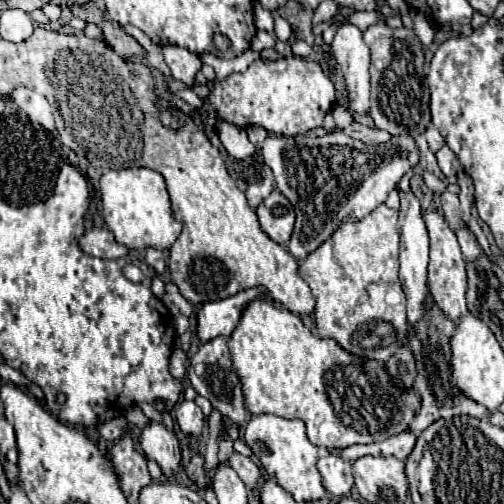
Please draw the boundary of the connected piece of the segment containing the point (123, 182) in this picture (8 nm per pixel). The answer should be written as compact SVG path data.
M146 167L106 171L100 177L100 193L102 219L120 245L132 251L144 251L146 247L164 251L178 239L182 225L172 217L166 183L158 171Z

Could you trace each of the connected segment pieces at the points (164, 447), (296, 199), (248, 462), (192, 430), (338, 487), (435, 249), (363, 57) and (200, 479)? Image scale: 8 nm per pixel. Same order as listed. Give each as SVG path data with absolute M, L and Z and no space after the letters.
M150 423L140 433L140 445L146 457L156 461L166 477L174 477L180 471L178 439L162 423Z
M344 131L322 137L268 135L262 159L276 175L276 185L294 205L296 225L288 243L290 253L302 263L342 223L360 221L386 201L402 175L418 163L418 147L412 137L394 137L384 145L368 145Z
M234 453L228 463L234 467L234 471L240 475L240 479L246 483L248 489L258 487L258 481L260 481L262 471L260 471L260 467L252 459L248 459L248 457L240 455L240 453Z
M182 401L174 407L178 427L186 435L200 435L204 427L204 415L194 401Z
M324 455L318 459L318 471L322 475L322 485L336 497L344 497L350 493L354 485L352 463L344 461L338 455Z
M424 211L424 221L430 233L430 265L428 265L428 283L430 283L430 295L432 299L442 307L442 311L452 319L458 321L458 317L466 315L466 263L460 253L458 239L454 231L448 227L442 215L436 211Z
M342 25L330 43L334 65L342 71L348 87L348 111L368 115L370 111L370 51L362 41L362 31Z
M196 455L196 457L192 457L189 461L188 465L184 468L186 474L198 487L204 487L204 485L208 485L208 483L212 483L212 479L208 479L206 475L204 475L204 459L200 457L200 455Z

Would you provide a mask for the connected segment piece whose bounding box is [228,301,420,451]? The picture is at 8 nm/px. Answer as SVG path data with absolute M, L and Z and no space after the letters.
M252 301L228 341L234 369L242 381L246 407L254 413L270 413L284 419L302 419L308 429L310 443L330 451L356 443L376 443L392 435L406 433L420 409L420 397L414 389L398 389L386 373L386 363L354 357L346 353L334 339L318 337L298 315L278 309L266 301Z

